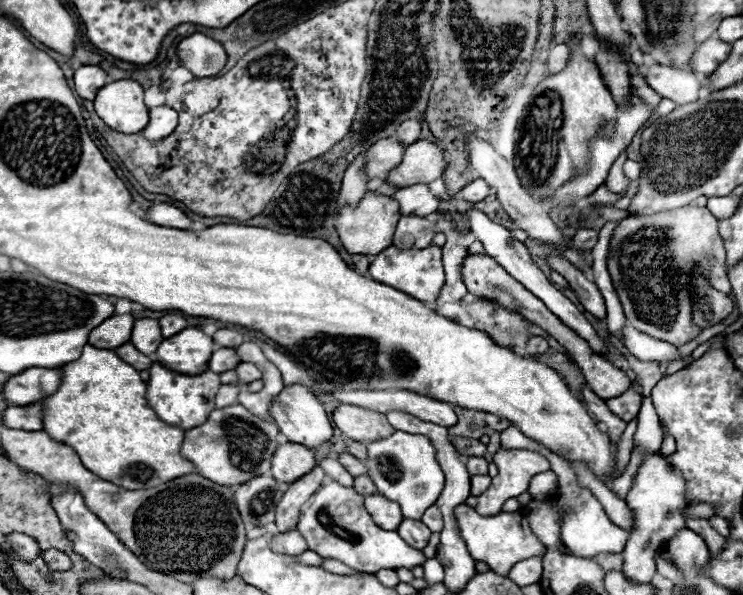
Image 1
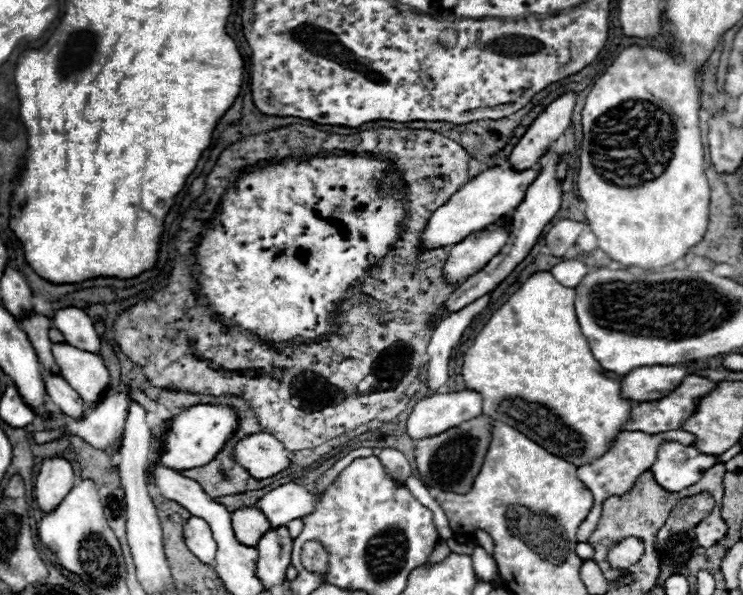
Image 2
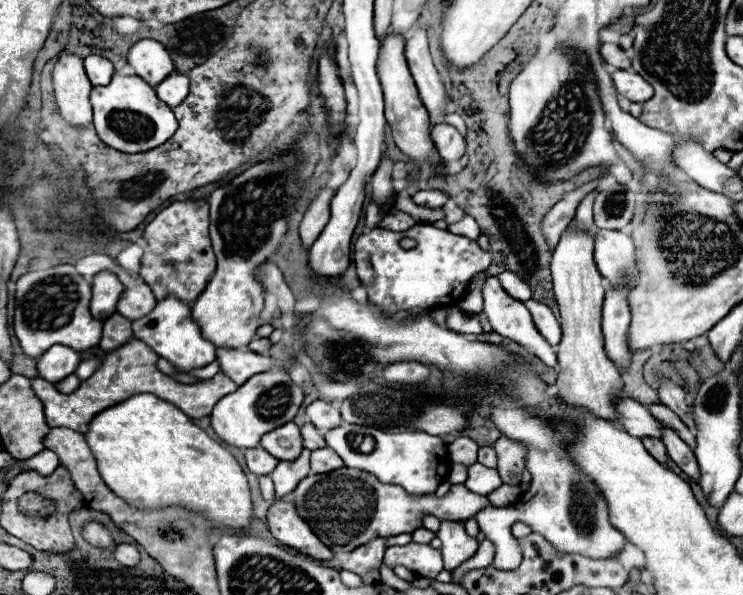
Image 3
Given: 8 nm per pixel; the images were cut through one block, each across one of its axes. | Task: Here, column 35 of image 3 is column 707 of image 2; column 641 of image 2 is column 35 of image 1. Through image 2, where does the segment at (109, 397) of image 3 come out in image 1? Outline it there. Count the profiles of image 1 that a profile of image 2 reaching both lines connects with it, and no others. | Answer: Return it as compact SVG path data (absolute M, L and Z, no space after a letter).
M28 404L28 406L8 406L4 412L2 424L6 428L38 432L42 430L42 404Z

